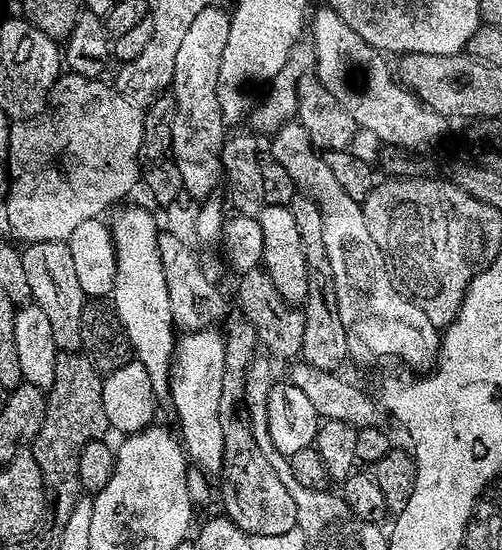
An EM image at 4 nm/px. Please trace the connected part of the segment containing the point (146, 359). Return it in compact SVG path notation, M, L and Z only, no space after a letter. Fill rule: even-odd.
M125 207L116 209L109 220L117 260L111 303L129 336L136 361L149 373L155 396L163 398L170 393L177 327L172 320L169 290L165 287L165 274L161 268L159 228L149 211Z

